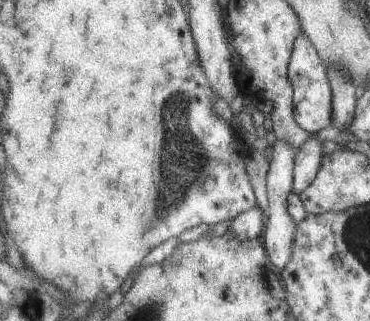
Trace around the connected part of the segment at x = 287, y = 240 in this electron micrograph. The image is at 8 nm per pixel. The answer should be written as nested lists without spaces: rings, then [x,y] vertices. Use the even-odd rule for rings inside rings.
[[[278,139],[273,146],[272,160],[267,173],[267,224],[263,232],[263,239],[268,250],[270,266],[284,269],[291,260],[293,245],[297,236],[298,222],[289,212],[288,198],[294,187],[294,168],[299,149],[289,146],[288,141]]]

